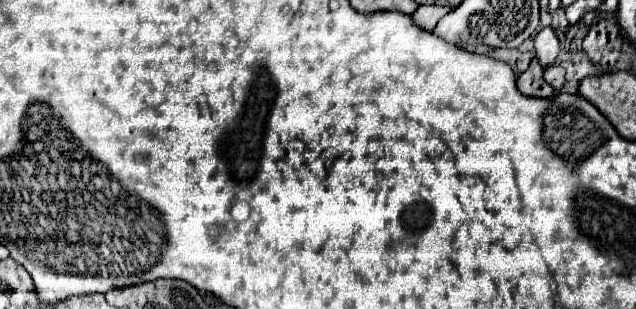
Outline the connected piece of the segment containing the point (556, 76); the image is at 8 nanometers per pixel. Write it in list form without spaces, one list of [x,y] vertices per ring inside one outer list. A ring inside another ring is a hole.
[[[561,65],[547,67],[545,69],[545,81],[555,89],[555,93],[559,93],[563,83],[565,83],[565,67],[561,67]]]

